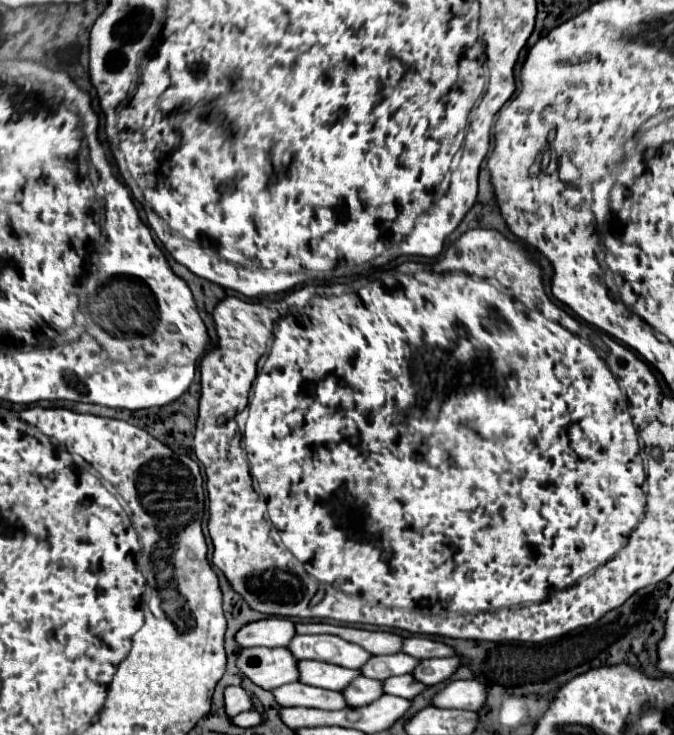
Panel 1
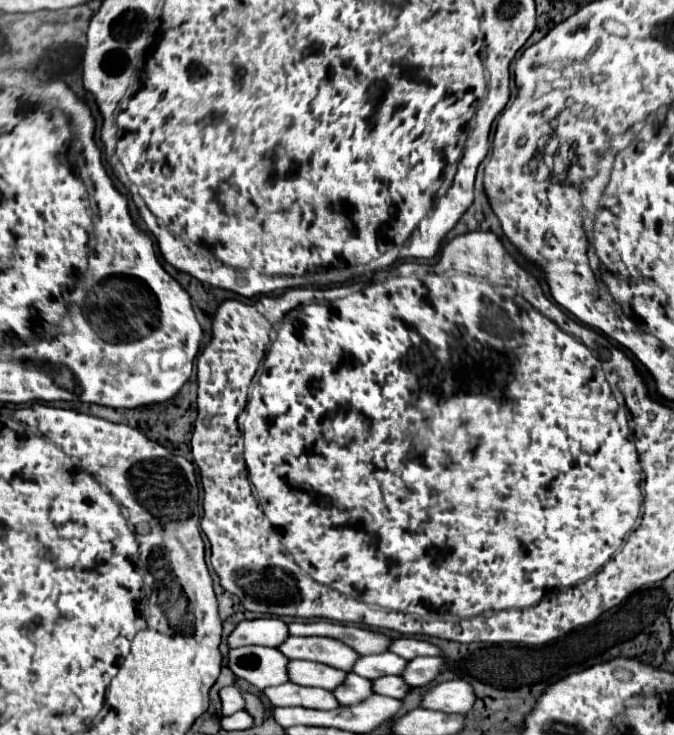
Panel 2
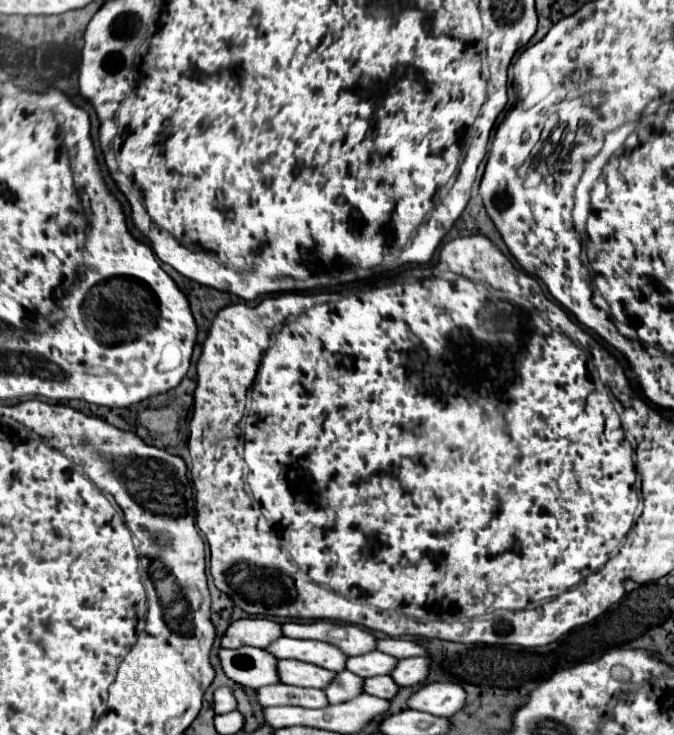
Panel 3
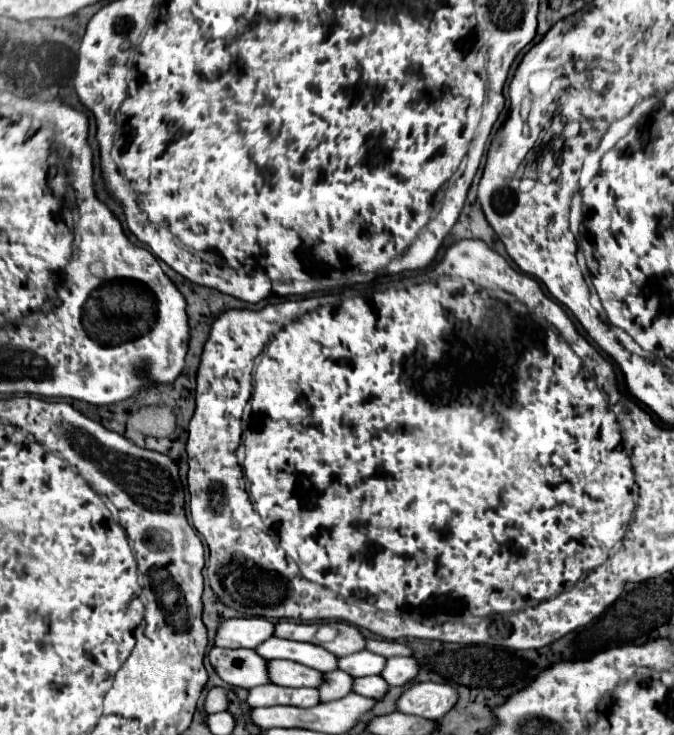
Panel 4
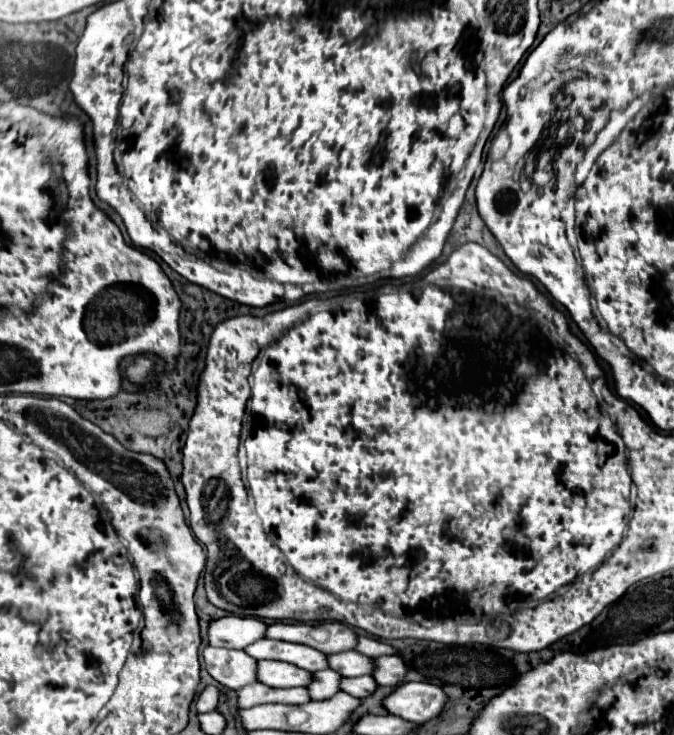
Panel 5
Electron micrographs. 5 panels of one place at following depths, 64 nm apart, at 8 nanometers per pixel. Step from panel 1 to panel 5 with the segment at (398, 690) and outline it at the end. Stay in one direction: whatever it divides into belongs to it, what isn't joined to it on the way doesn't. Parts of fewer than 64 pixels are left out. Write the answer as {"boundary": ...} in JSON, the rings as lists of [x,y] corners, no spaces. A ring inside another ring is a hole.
{"boundary":[[[358,676],[358,678],[344,678],[340,684],[342,692],[348,692],[356,698],[368,698],[370,694],[376,692],[376,680],[372,676]]]}

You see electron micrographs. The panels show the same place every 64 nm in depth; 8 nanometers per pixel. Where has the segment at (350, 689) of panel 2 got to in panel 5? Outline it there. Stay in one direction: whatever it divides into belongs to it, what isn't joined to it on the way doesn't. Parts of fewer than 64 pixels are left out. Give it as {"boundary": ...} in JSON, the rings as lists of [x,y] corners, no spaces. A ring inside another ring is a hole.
{"boundary":[[[330,668],[314,672],[314,680],[308,686],[312,700],[324,700],[326,696],[334,696],[340,690],[340,680],[342,676],[338,672],[332,672]]]}

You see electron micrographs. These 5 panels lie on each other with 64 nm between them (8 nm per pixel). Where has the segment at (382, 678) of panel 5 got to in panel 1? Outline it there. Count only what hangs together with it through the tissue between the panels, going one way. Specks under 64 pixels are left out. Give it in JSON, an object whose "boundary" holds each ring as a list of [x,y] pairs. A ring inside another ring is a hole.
{"boundary":[[[450,656],[450,658],[430,658],[430,660],[422,660],[416,668],[414,668],[414,678],[426,686],[434,686],[440,682],[448,682],[452,678],[452,674],[462,666],[462,658],[460,656]]]}

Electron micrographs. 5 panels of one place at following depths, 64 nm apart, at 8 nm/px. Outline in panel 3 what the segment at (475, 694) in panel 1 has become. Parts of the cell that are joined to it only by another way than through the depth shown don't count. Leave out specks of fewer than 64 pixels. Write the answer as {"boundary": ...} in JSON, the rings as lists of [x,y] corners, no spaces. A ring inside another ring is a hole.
{"boundary":[[[432,682],[424,684],[410,696],[408,706],[412,710],[430,712],[436,716],[454,716],[466,704],[466,690],[458,682]],[[422,708],[458,708],[458,710],[422,710]]]}

